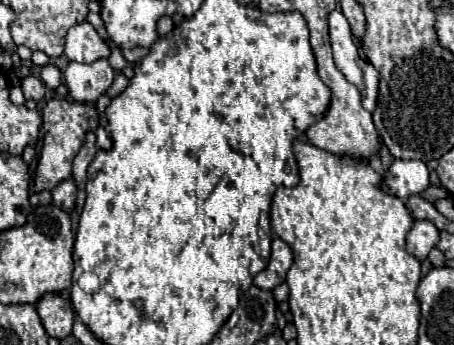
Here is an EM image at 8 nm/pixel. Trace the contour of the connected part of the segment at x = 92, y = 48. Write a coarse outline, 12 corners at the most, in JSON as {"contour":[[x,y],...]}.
{"contour":[[84,20],[68,30],[64,54],[72,62],[108,58],[110,48]]}

